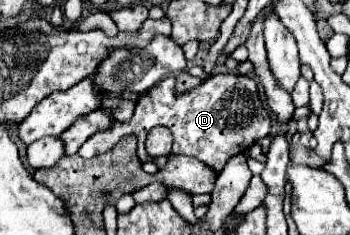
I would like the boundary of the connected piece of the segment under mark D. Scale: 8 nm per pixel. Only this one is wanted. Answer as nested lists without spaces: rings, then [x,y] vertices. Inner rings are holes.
[[[215,74],[213,78],[205,80],[197,88],[175,96],[175,76],[167,76],[161,80],[155,88],[145,92],[145,96],[139,98],[135,112],[129,122],[113,122],[111,128],[95,132],[81,148],[79,156],[83,158],[93,158],[97,154],[103,154],[111,150],[121,136],[135,134],[139,140],[139,160],[141,162],[157,162],[159,168],[163,168],[163,162],[167,162],[165,156],[161,158],[151,158],[145,152],[145,138],[151,128],[155,126],[167,126],[173,134],[173,154],[185,154],[193,156],[217,172],[223,170],[225,162],[239,154],[245,152],[257,138],[263,138],[271,130],[271,120],[267,110],[263,108],[257,92],[255,80],[247,76],[235,76],[235,74]]]

